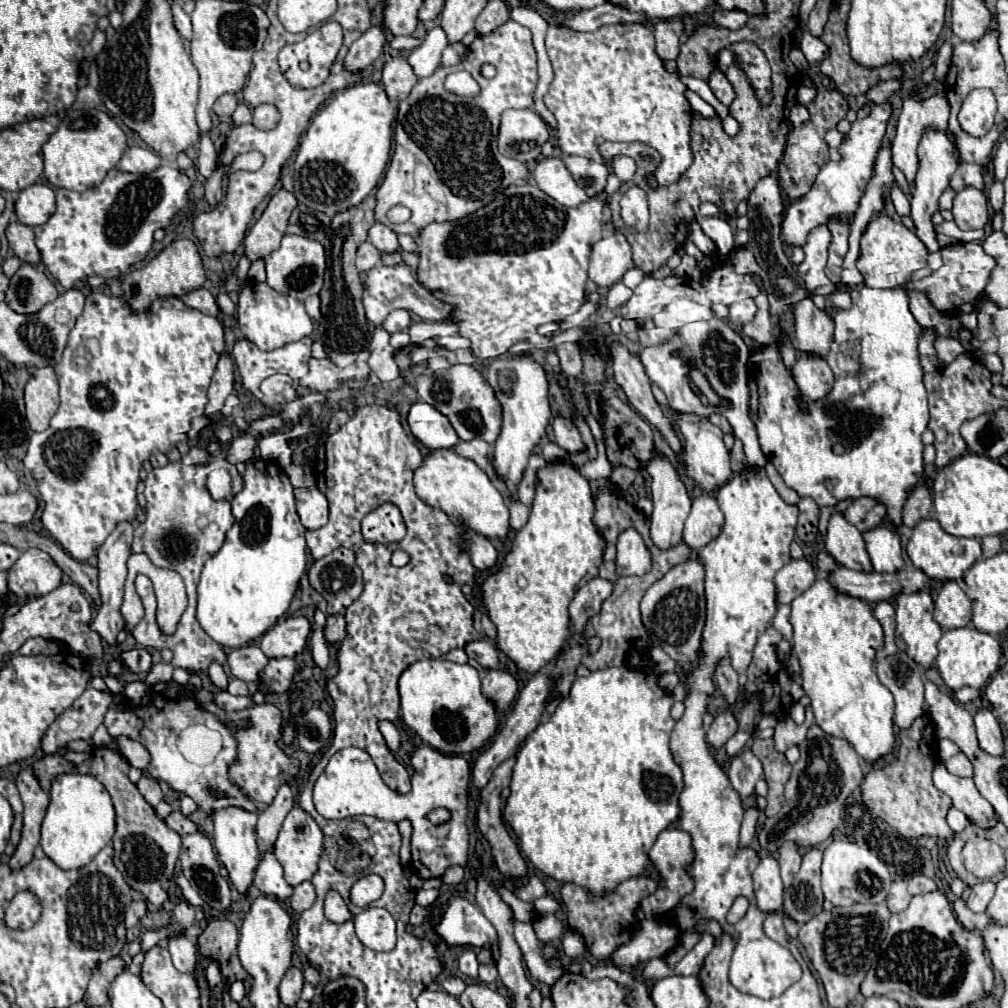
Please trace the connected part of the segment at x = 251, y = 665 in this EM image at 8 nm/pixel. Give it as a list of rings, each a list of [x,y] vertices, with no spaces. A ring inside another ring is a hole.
[[[243,646],[231,650],[227,664],[231,674],[243,682],[257,682],[257,674],[265,668],[267,656],[261,652],[259,646]]]

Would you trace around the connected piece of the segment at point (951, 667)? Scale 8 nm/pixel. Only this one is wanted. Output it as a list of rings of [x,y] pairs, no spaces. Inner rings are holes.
[[[965,626],[965,628],[943,632],[939,640],[937,670],[951,690],[959,690],[963,686],[981,688],[991,678],[991,674],[999,668],[999,658],[1001,658],[1001,648],[999,648],[999,642],[991,634]]]

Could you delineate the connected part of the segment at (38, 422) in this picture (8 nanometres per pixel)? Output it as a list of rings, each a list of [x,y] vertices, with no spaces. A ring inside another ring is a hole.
[[[51,366],[33,370],[25,386],[27,422],[33,432],[41,432],[49,426],[49,420],[57,412],[57,402],[59,402],[59,384],[55,370]]]

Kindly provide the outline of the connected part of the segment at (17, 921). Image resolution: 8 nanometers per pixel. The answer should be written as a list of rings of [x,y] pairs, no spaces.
[[[19,892],[13,900],[11,906],[7,908],[5,924],[13,930],[25,930],[31,928],[41,914],[41,904],[31,892]]]

